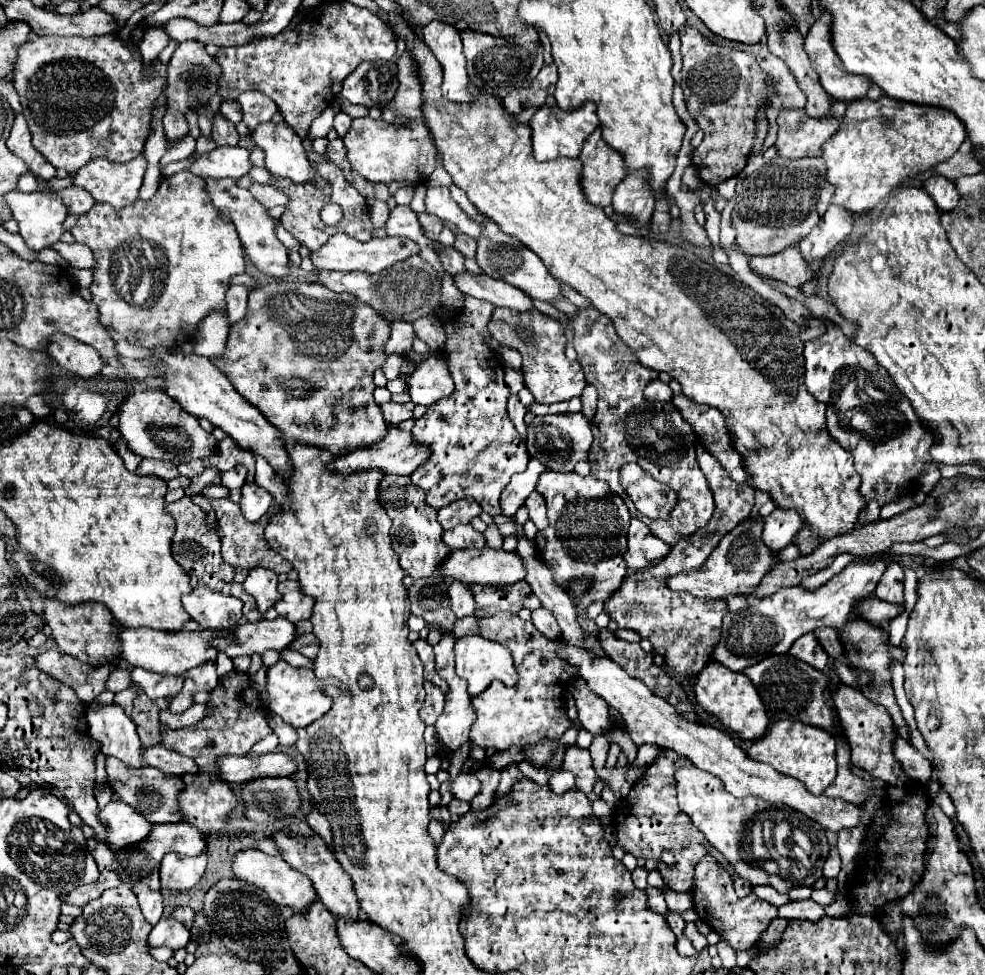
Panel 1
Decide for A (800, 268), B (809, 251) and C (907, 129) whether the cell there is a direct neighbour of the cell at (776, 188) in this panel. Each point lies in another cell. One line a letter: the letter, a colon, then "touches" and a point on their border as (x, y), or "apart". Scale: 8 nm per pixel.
A: touches (771, 254)
B: touches (809, 232)
C: touches (825, 167)

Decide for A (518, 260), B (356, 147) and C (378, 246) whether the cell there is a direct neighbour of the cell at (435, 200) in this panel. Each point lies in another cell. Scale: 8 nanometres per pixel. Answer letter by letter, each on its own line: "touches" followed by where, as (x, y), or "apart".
A: touches (466, 213)
B: touches (439, 186)
C: apart

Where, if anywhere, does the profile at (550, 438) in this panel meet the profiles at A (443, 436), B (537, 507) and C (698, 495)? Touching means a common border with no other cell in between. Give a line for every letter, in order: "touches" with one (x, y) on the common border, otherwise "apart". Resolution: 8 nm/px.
A: touches (527, 449)
B: apart
C: touches (592, 440)

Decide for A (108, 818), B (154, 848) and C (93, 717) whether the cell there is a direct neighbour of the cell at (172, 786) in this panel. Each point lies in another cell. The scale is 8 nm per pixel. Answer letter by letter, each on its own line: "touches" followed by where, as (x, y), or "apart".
A: touches (135, 810)
B: touches (167, 823)
C: touches (124, 763)

